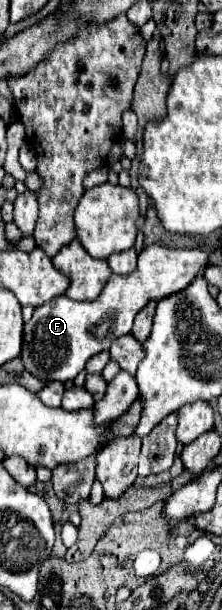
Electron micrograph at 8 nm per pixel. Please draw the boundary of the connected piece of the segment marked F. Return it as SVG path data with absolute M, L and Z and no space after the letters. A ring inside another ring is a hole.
M162 246L144 248L138 254L138 268L126 276L112 274L112 278L106 282L106 288L102 290L102 296L98 296L98 300L74 302L66 296L58 296L46 304L38 306L34 310L32 318L24 324L24 342L22 342L22 354L20 354L24 366L38 366L40 372L34 372L34 376L38 380L42 380L44 384L54 382L54 380L66 382L68 378L76 378L78 372L84 370L86 362L94 354L108 350L116 338L120 338L132 330L132 322L134 322L134 316L138 314L138 310L142 310L150 300L160 300L164 296L180 292L198 274L202 274L204 268L206 268L206 254L200 250L170 250L170 248L162 248Z

